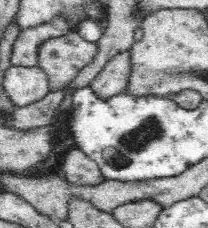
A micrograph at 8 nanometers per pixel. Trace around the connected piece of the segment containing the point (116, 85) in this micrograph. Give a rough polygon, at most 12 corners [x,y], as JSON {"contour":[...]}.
{"contour":[[132,48],[106,62],[90,86],[102,97],[129,88]]}

